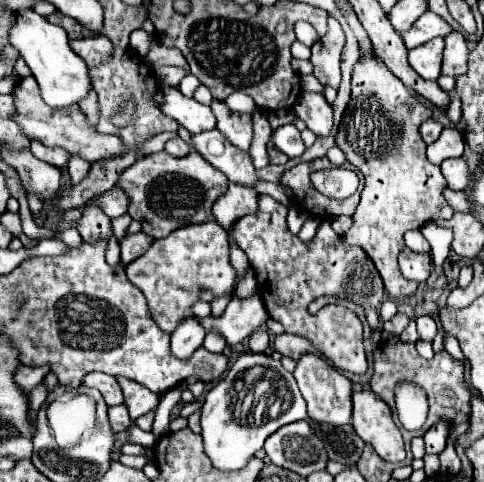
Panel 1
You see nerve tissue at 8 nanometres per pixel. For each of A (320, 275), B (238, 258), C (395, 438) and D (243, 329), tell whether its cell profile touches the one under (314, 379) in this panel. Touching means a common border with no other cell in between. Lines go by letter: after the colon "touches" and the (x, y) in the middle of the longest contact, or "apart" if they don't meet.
A: touches (328, 362)
B: apart
C: touches (352, 406)
D: apart

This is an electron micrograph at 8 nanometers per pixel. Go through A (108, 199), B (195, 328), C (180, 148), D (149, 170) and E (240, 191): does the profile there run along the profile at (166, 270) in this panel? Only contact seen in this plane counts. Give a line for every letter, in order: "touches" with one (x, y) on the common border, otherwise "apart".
A: apart
B: touches (180, 321)
C: apart
D: touches (184, 226)
E: touches (222, 227)

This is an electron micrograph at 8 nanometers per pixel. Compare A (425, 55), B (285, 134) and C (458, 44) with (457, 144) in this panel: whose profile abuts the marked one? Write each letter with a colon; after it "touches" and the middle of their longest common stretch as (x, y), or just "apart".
A: apart
B: apart
C: apart

